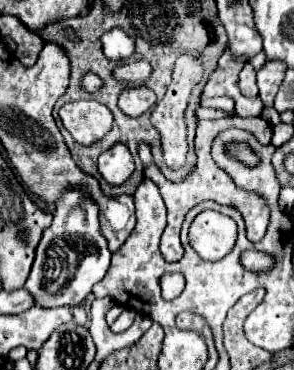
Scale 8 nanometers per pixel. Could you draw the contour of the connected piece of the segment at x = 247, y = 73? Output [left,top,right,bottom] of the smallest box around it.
[238,63,258,97]

